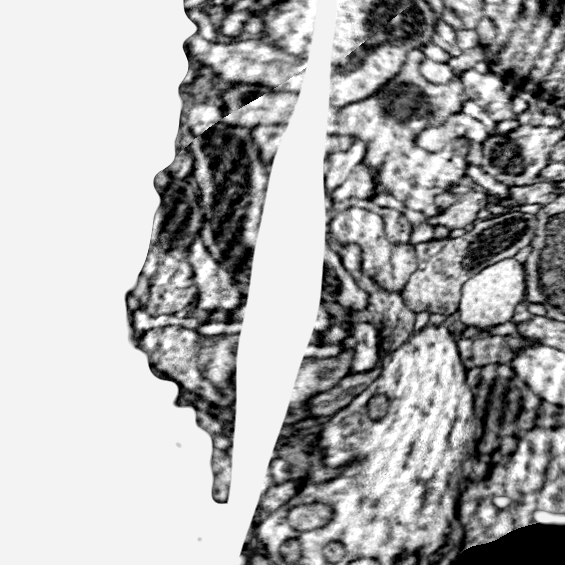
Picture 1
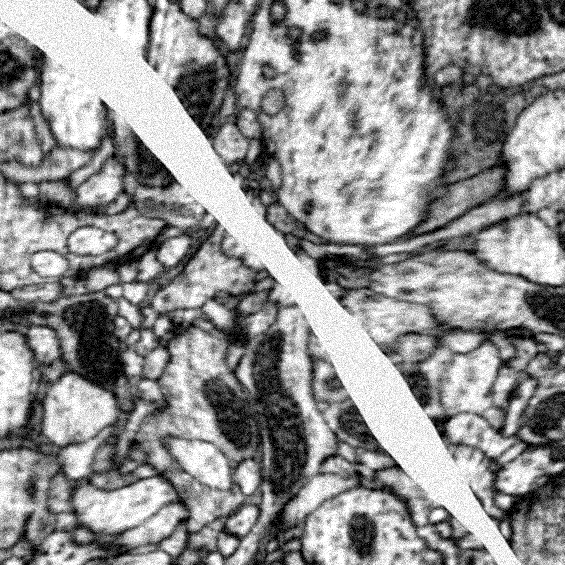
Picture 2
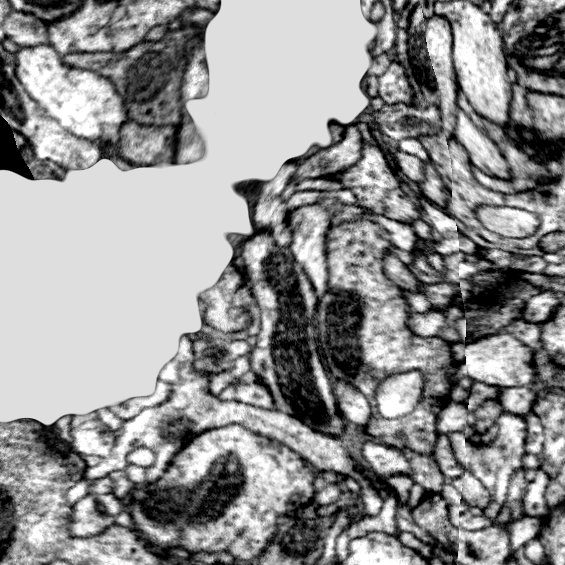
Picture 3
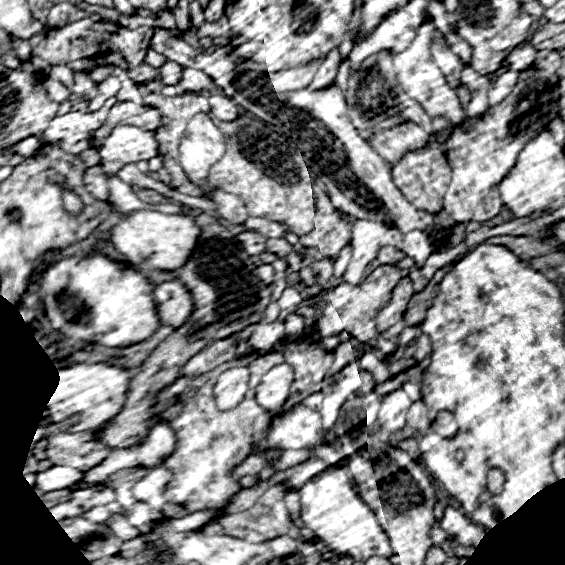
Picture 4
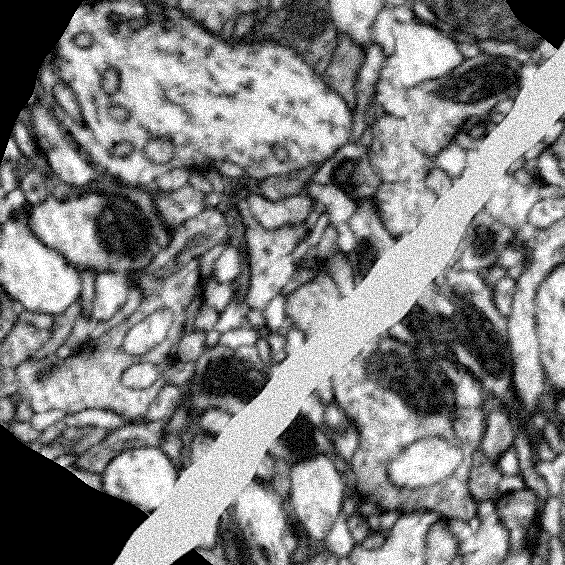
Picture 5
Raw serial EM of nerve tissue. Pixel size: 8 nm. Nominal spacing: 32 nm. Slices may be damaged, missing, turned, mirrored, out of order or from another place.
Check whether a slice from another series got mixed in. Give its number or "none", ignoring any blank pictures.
none

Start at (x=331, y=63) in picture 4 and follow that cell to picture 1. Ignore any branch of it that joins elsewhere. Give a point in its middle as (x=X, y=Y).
(x=273, y=139)

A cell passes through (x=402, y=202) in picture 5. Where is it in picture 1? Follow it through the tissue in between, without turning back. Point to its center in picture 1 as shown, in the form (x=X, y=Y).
(x=388, y=265)

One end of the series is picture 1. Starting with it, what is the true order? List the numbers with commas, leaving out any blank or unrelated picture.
1, 3, 5, 2, 4

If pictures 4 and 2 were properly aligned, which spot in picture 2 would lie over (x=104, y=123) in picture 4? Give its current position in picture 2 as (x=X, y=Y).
(x=112, y=539)

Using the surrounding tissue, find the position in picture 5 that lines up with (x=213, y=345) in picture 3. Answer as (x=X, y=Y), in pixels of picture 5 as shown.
(x=477, y=236)

